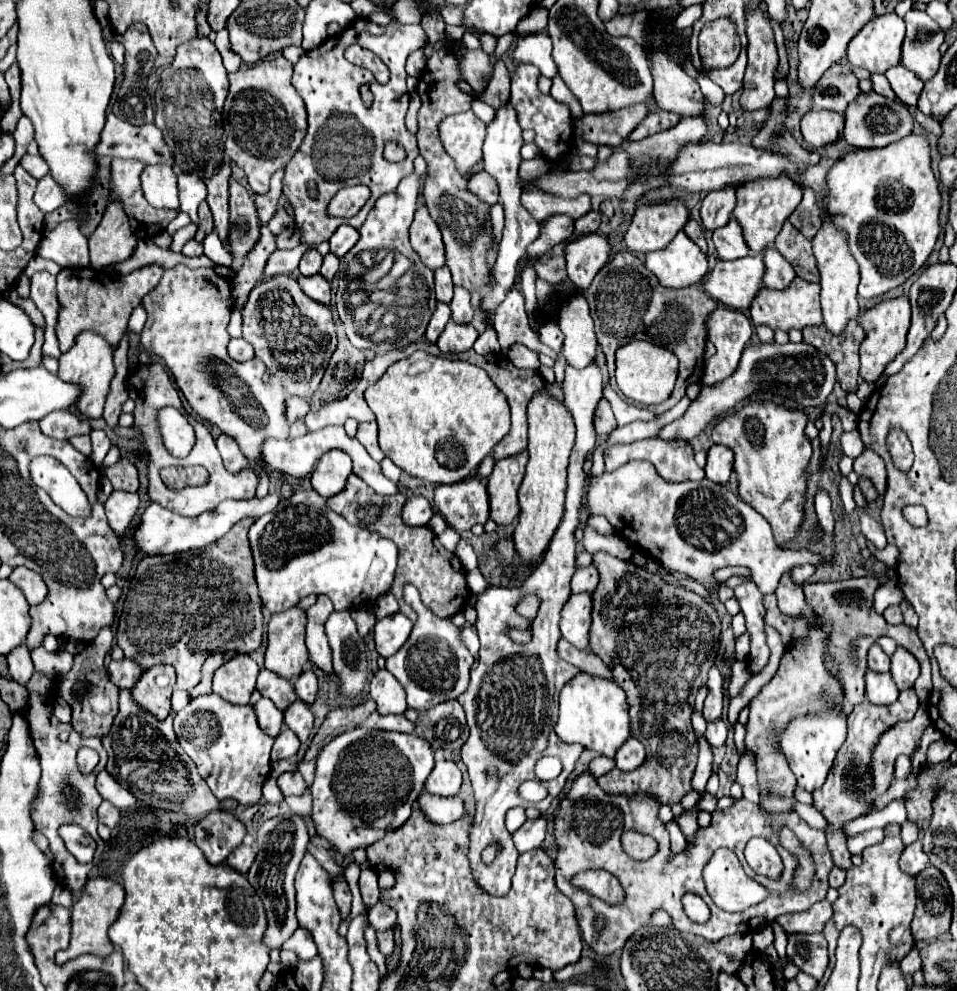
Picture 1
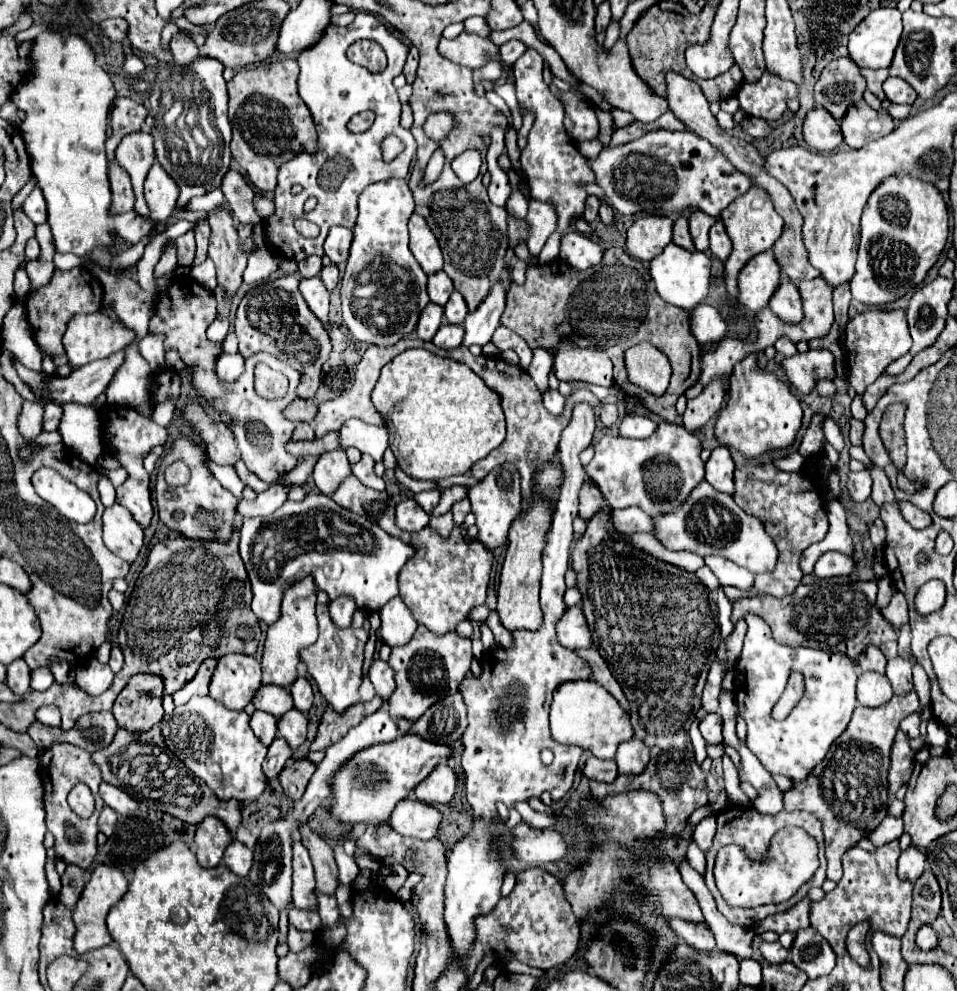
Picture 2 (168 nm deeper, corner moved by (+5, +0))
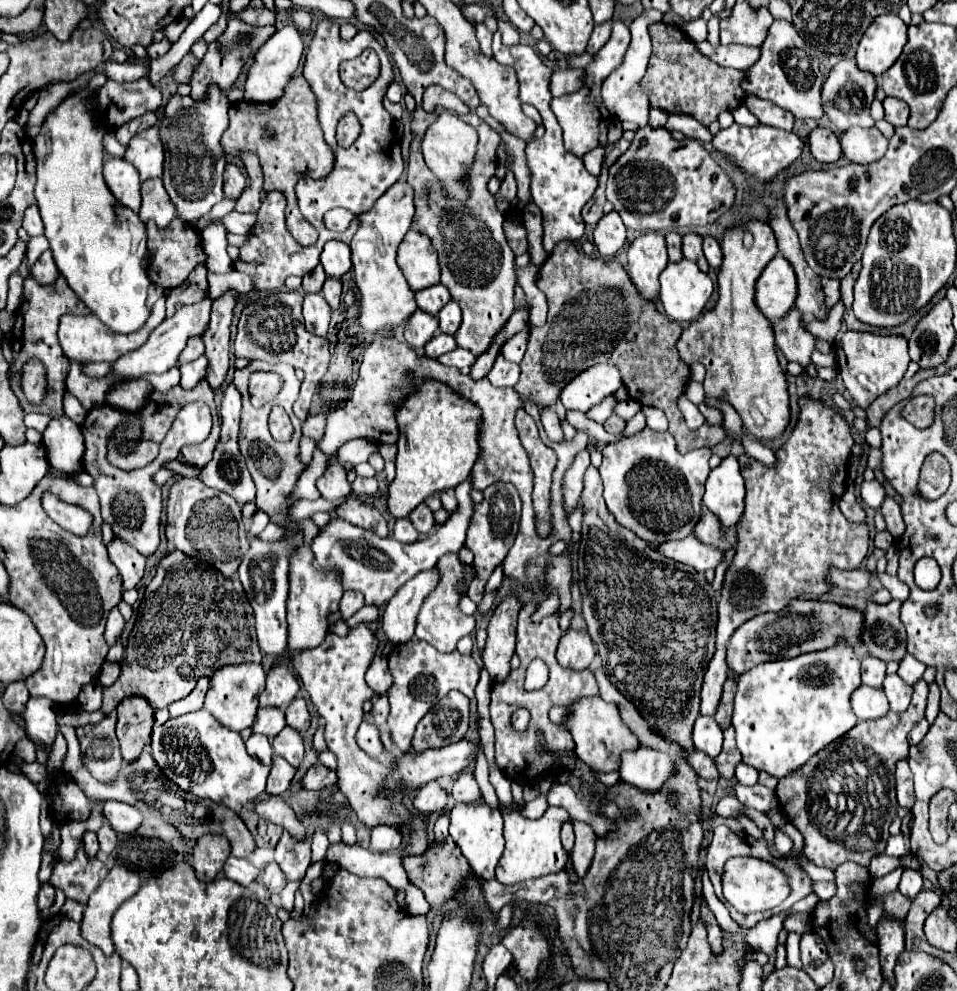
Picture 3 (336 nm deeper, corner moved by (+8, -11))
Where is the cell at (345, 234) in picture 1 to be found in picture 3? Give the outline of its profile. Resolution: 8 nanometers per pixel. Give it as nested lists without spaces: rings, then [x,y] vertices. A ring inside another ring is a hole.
[[[328,242],[322,250],[322,256],[320,256],[320,264],[324,266],[326,274],[332,276],[332,278],[340,278],[344,276],[350,268],[352,268],[352,262],[350,262],[350,246],[344,244],[344,242]]]

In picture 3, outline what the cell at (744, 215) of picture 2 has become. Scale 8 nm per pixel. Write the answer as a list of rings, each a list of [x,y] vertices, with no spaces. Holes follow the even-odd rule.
[[[748,220],[746,228],[754,236],[750,248],[742,242],[742,226],[734,226],[724,234],[724,262],[718,272],[720,298],[708,314],[686,326],[678,342],[678,352],[686,364],[702,362],[706,366],[706,394],[730,402],[742,416],[746,432],[758,440],[776,440],[790,422],[790,398],[784,372],[776,358],[772,324],[754,306],[754,284],[762,268],[778,254],[778,244],[766,222]]]

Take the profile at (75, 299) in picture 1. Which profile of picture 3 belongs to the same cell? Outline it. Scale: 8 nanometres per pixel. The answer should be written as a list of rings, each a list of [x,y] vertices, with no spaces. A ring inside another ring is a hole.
[[[30,276],[24,280],[24,302],[18,310],[16,316],[16,324],[12,328],[12,354],[16,364],[10,366],[8,372],[9,384],[17,396],[22,409],[26,413],[36,412],[40,414],[48,414],[50,418],[62,414],[62,394],[64,394],[64,378],[70,370],[70,362],[66,360],[60,344],[58,344],[58,324],[62,314],[74,314],[74,316],[86,316],[90,314],[90,310],[86,308],[86,304],[82,304],[82,300],[78,300],[78,296],[74,296],[72,288],[66,284],[66,280],[62,280],[62,276],[48,284],[42,286],[36,280],[32,280]],[[38,358],[44,368],[46,368],[46,398],[38,405],[32,406],[24,396],[19,383],[15,383],[15,376],[19,376],[22,366],[26,364],[26,360]]]

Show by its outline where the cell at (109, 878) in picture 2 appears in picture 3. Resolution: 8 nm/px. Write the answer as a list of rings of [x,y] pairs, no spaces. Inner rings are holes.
[[[114,866],[108,872],[106,880],[90,894],[84,918],[80,922],[80,932],[90,944],[96,944],[96,948],[100,948],[106,956],[114,954],[114,944],[110,938],[110,920],[118,906],[126,902],[130,896],[134,896],[138,888],[140,878],[136,872],[124,866]]]

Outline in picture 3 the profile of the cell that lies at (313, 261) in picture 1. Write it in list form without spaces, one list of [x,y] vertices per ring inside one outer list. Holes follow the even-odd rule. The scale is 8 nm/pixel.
[[[318,264],[318,268],[314,268],[310,274],[304,276],[302,288],[304,288],[306,292],[320,292],[320,288],[322,288],[322,284],[324,284],[324,278],[326,278],[324,268]]]

